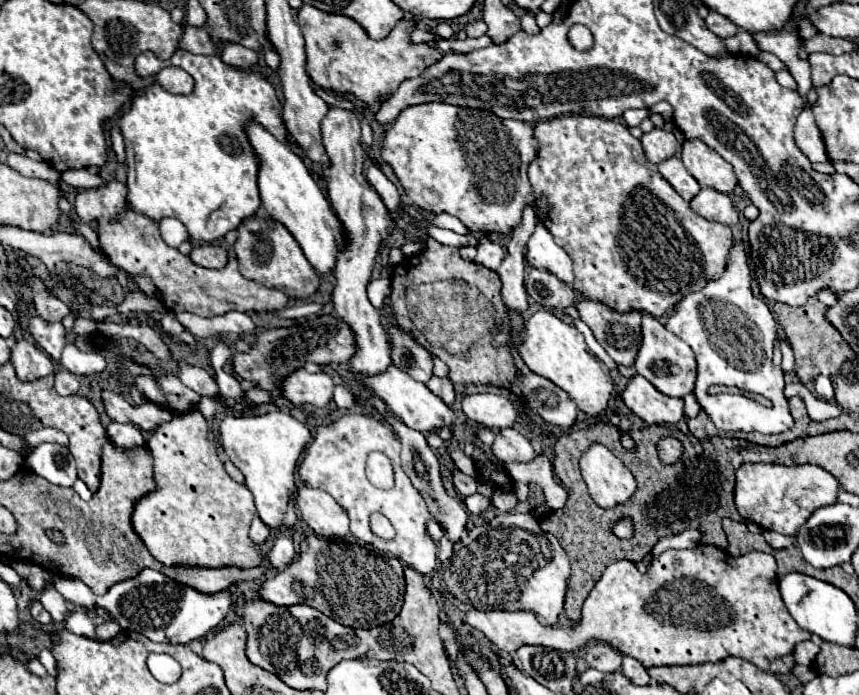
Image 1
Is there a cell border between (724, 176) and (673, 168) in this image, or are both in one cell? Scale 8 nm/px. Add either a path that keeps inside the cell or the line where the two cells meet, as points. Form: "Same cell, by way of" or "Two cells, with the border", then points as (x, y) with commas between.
Two cells, with the border (680, 155), (685, 168), (687, 168), (687, 172), (699, 182), (700, 187)

